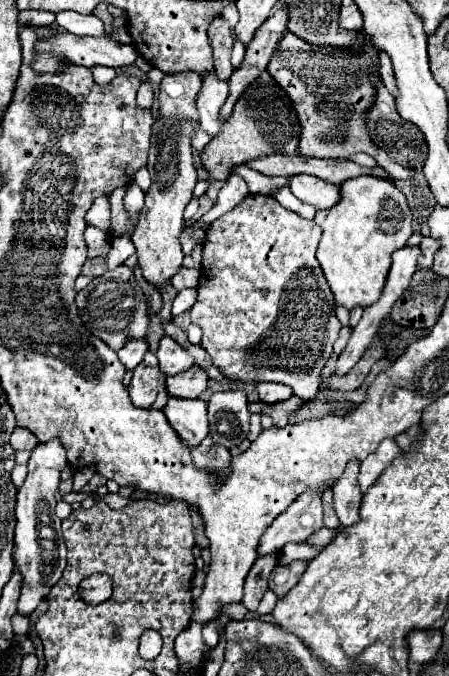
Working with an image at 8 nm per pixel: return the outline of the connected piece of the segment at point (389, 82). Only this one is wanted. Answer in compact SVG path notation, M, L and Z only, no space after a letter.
M380 51L380 77L382 77L382 83L388 87L388 91L390 91L392 95L396 95L394 69L392 69L392 63L390 63L388 53L384 53L384 51Z

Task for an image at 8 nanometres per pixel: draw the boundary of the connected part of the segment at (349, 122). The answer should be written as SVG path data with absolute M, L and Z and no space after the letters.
M284 33L266 71L284 89L300 121L300 155L304 157L334 157L344 159L354 153L368 153L396 179L412 179L414 171L392 163L386 151L380 151L370 139L364 115L374 99L374 87L368 73L378 65L378 51L372 41L364 51L326 51L302 43L300 37Z

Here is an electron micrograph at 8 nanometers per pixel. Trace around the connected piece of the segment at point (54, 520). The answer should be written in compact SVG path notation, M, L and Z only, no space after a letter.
M58 439L36 445L28 461L28 475L18 489L16 503L16 529L14 529L14 569L22 575L22 589L16 603L16 613L28 617L42 599L48 597L66 567L66 545L60 531L60 519L54 513L56 489L60 483L60 471L66 467L66 451Z

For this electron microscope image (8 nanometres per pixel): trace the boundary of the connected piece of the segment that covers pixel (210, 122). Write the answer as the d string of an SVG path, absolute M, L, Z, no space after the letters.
M210 71L202 79L202 89L196 95L196 109L200 115L202 127L214 137L220 133L222 121L220 121L220 107L224 105L228 97L228 83L218 79L216 71Z

